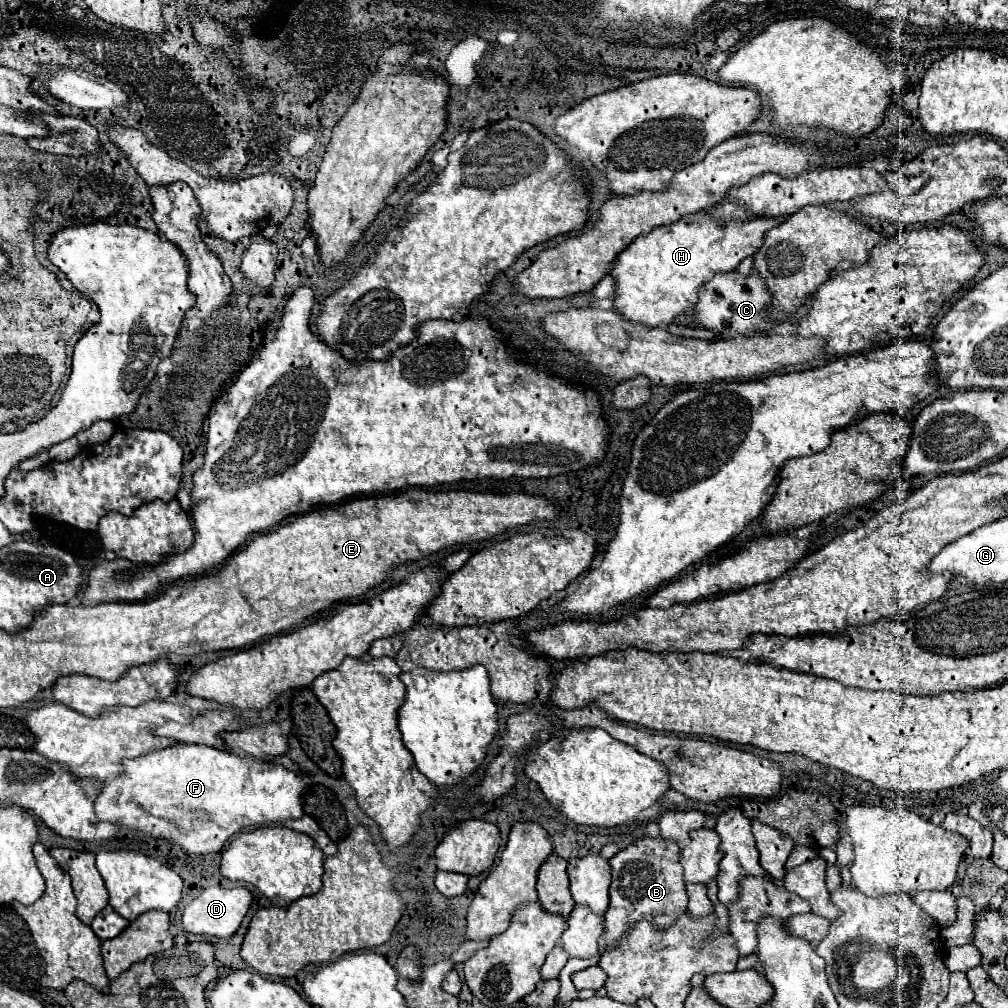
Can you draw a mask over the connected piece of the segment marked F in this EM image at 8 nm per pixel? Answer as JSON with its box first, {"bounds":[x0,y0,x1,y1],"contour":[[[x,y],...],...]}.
{"bounds":[96,744,308,854],"contour":[[[180,744],[180,746],[172,746],[172,748],[164,748],[164,750],[156,750],[156,752],[150,752],[150,754],[144,754],[136,760],[124,760],[122,762],[124,766],[124,774],[120,778],[116,778],[114,782],[106,784],[102,788],[102,794],[96,798],[96,814],[100,820],[106,820],[106,822],[118,822],[122,828],[130,826],[130,828],[136,828],[144,834],[148,834],[150,838],[162,838],[166,840],[168,844],[174,844],[174,846],[180,846],[182,850],[186,850],[188,854],[210,854],[210,852],[220,852],[224,842],[234,836],[236,832],[240,832],[242,828],[250,828],[250,826],[260,826],[260,824],[274,824],[274,822],[286,822],[286,820],[296,820],[300,816],[304,816],[304,810],[302,810],[302,804],[304,804],[304,794],[308,790],[308,784],[306,780],[284,768],[284,766],[278,766],[278,764],[268,764],[268,762],[260,762],[260,760],[254,760],[252,756],[236,756],[234,752],[226,752],[226,750],[216,750],[216,748],[210,748],[210,746],[202,746],[202,744]]]}

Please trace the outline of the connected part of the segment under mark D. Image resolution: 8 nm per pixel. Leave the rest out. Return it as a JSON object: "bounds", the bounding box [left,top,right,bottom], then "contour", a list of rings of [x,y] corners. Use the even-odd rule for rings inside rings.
{"bounds":[182,886,252,938],"contour":[[[210,886],[206,888],[198,898],[194,898],[186,908],[184,908],[184,914],[182,914],[182,926],[186,932],[190,934],[196,934],[196,936],[204,936],[204,938],[228,938],[232,936],[248,908],[252,904],[252,894],[250,890],[246,890],[244,886],[236,886],[236,888],[220,888],[220,886]]]}

